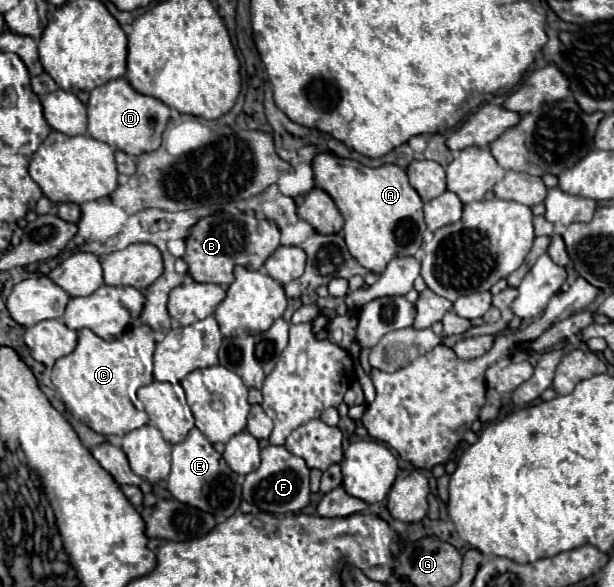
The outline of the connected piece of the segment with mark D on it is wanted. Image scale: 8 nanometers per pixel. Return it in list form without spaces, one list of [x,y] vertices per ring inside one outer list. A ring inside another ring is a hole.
[[[125,78],[111,80],[95,88],[91,92],[87,112],[89,112],[89,136],[129,156],[139,156],[157,150],[161,146],[163,130],[169,122],[169,108],[157,98],[135,92]]]

